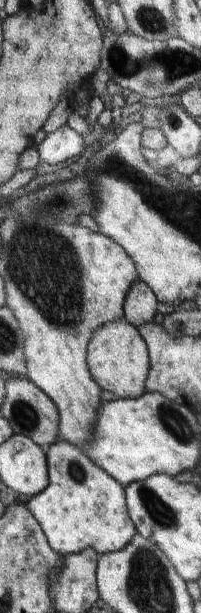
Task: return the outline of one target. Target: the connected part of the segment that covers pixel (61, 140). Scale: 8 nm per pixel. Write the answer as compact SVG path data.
M64 125L55 132L47 134L44 141L37 146L41 162L56 165L66 162L74 156L80 156L86 148L82 135Z

